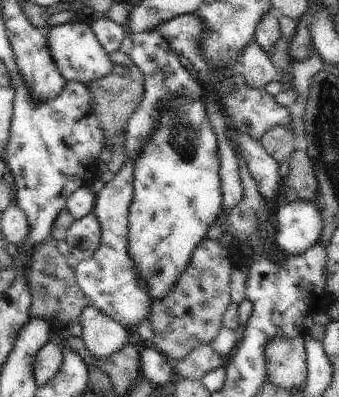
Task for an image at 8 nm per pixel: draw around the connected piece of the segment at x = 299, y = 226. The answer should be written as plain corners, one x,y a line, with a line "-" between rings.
296,200
280,205
278,226
271,237
286,256
298,256
312,248
322,234
322,214
314,202

